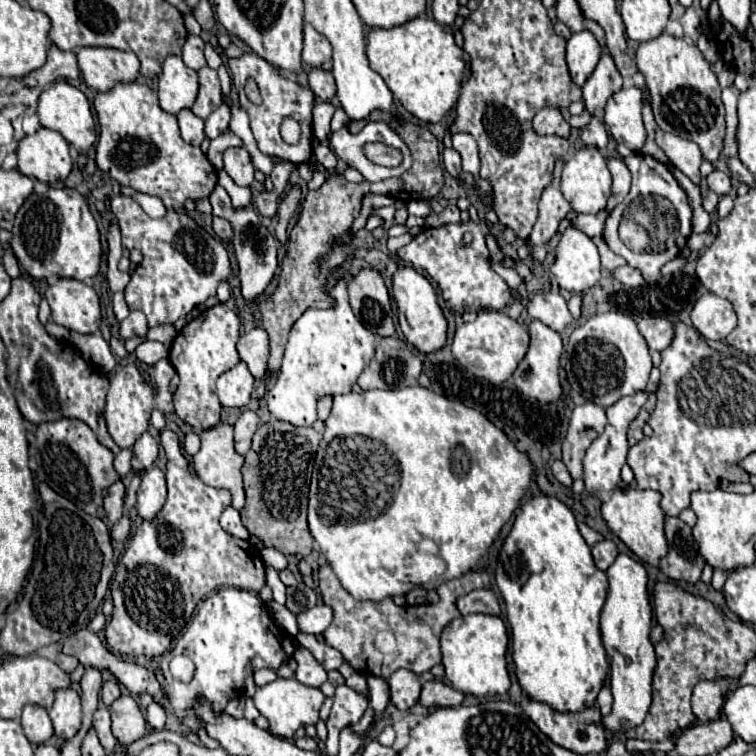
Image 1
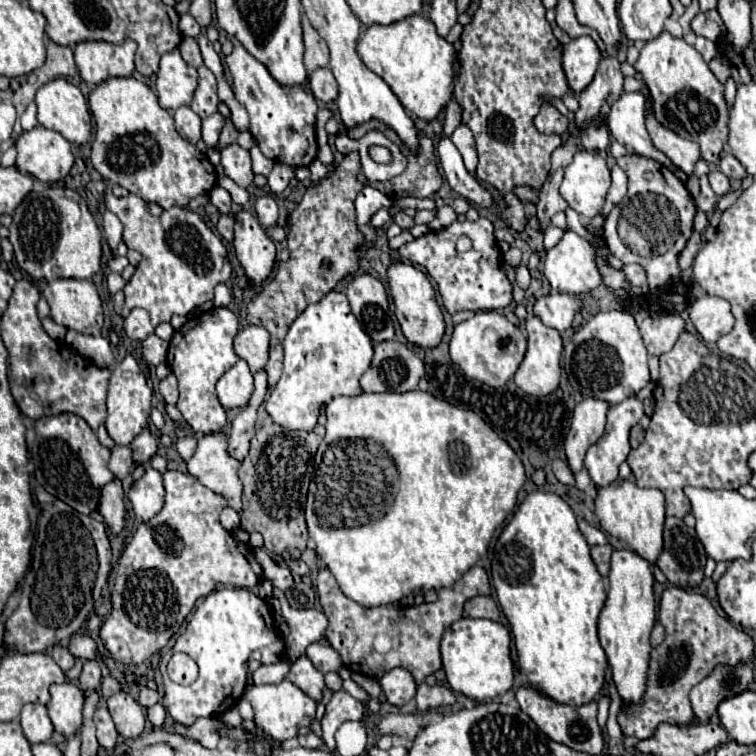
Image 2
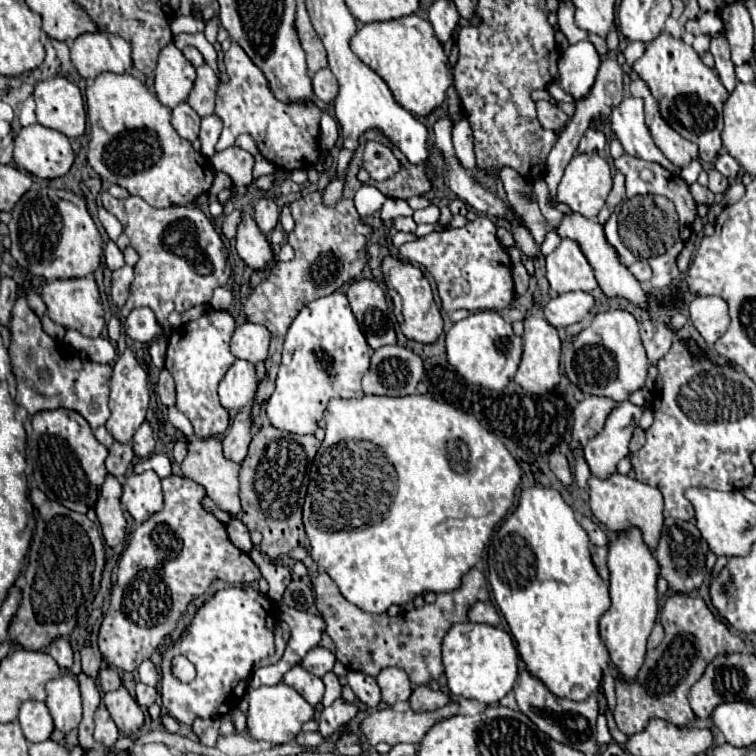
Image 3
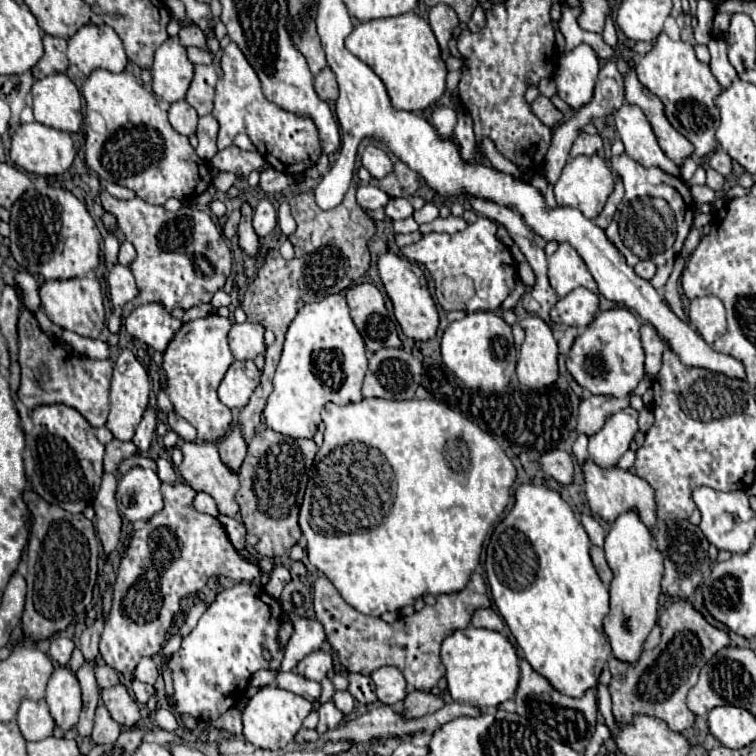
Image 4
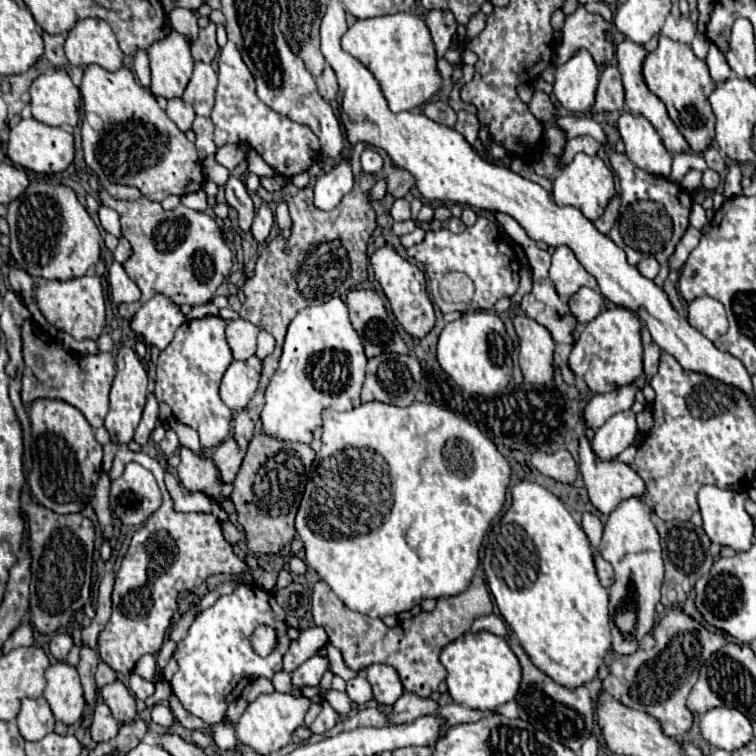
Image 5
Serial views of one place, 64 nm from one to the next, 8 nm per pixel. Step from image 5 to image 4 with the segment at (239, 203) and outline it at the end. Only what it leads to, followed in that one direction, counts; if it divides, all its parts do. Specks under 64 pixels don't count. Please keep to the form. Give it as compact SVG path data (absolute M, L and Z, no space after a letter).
M248 204L242 206L242 220L238 226L238 244L240 244L240 250L250 258L256 258L262 250L260 238L258 234L254 234L254 228L252 228L252 208Z

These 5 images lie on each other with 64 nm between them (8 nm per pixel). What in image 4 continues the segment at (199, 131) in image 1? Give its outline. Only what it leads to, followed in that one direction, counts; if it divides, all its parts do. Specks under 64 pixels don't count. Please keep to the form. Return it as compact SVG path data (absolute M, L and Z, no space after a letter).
M186 100L174 102L168 110L168 118L170 118L170 124L176 132L180 132L184 136L194 136L196 134L198 114Z

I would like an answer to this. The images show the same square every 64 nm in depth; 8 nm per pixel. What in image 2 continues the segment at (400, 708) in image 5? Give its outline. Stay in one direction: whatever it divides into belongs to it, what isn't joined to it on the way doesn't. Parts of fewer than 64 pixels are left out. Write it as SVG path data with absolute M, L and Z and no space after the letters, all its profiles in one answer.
M422 682L422 684L418 684L416 704L418 704L418 710L454 706L456 704L456 694L446 686L440 686L440 684L428 686L426 682Z

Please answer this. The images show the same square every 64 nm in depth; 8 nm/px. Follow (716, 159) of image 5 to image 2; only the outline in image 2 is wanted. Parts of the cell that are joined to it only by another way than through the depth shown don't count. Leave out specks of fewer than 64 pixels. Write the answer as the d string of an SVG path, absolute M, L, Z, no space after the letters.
M724 154L722 158L720 158L720 168L722 168L722 172L730 178L730 176L736 176L738 180L744 180L744 176L748 176L748 172L746 172L746 168L738 162L738 158L736 156L732 156L732 154Z

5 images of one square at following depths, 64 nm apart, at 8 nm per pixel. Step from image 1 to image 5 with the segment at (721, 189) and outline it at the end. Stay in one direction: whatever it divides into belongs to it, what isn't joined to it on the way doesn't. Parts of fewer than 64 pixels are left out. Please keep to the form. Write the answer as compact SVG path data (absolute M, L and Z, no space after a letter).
M706 170L704 172L704 178L702 178L702 186L706 188L706 190L718 190L720 188L720 174L718 172L714 172L714 170Z

